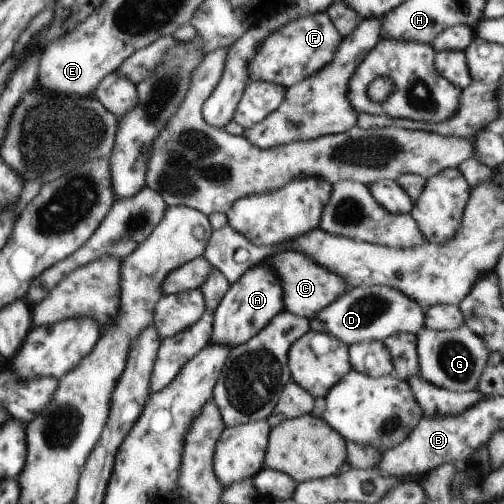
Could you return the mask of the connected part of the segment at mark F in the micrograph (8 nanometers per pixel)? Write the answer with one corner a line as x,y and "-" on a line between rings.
320,12
320,14
296,18
296,20
288,22
288,26
268,34
268,38
260,43
256,54
248,62
250,79
251,81
274,82
288,89
290,86
302,82
302,79
320,72
326,64
330,64
342,40
342,36
332,24
328,13

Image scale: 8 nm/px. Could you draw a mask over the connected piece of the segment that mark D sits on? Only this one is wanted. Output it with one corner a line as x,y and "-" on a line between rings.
387,286
348,288
317,315
309,319
313,331
338,338
346,346
361,342
383,341
396,333
418,334
424,327
426,310
399,290

